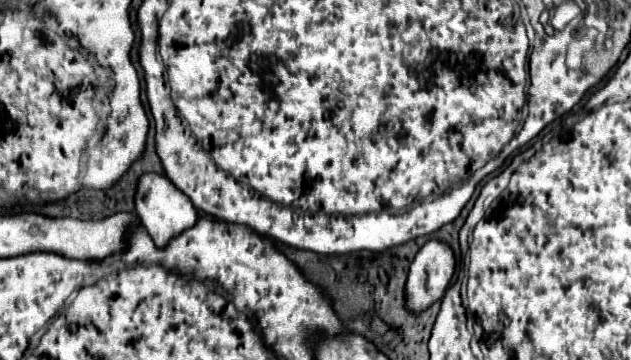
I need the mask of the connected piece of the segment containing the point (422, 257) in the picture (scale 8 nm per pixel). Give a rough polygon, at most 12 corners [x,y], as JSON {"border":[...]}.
{"border":[[428,240],[406,282],[406,306],[422,312],[444,296],[454,252]]}

